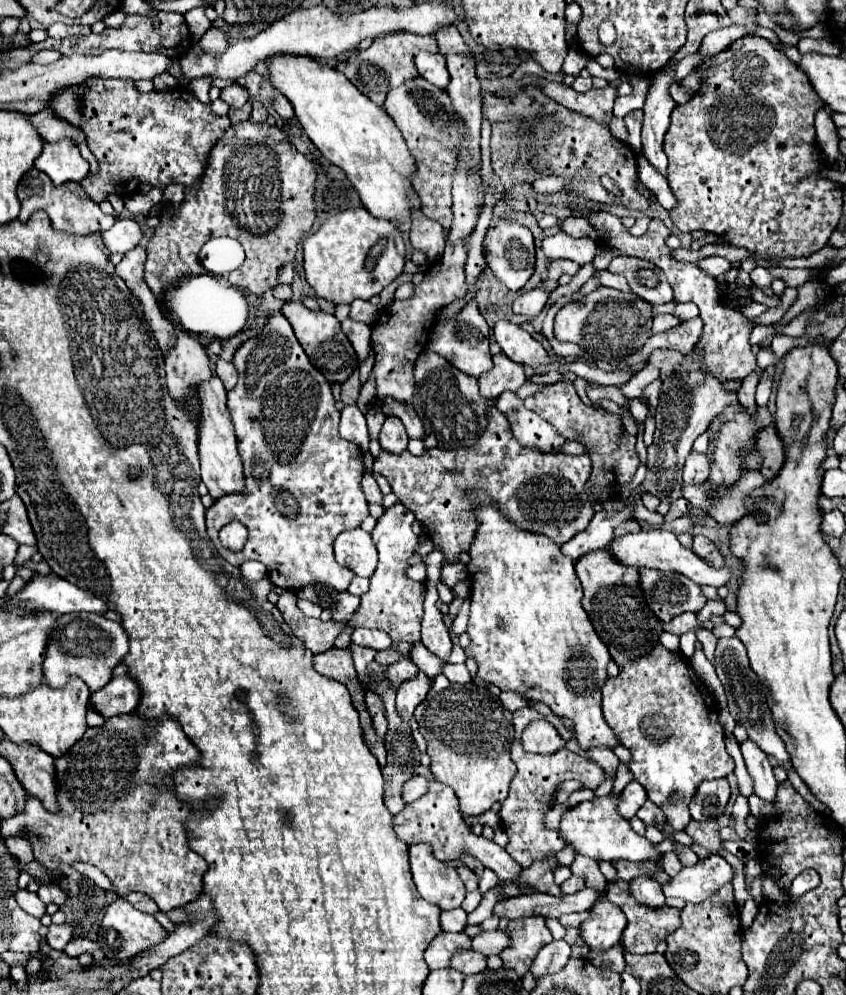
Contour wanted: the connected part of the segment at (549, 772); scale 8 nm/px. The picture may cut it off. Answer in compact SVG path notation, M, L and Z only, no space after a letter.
M522 707L518 711L512 713L514 715L514 743L512 743L512 761L518 765L518 773L512 779L510 785L510 795L504 799L502 809L500 809L500 817L504 823L504 831L510 837L510 843L506 847L508 855L520 865L520 867L530 867L534 861L544 859L550 853L558 853L564 847L564 841L560 839L558 831L548 831L544 827L544 815L552 805L554 793L558 789L558 785L566 779L578 779L585 787L594 790L602 781L604 781L604 771L600 769L598 763L586 761L584 757L572 753L572 751L558 751L554 755L532 755L526 753L520 745L520 735L524 731L524 727L534 721L534 719L546 719L544 715L536 713L530 707Z

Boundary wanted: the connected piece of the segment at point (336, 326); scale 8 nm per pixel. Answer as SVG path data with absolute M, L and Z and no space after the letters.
M298 301L284 303L282 313L290 321L290 325L292 325L302 349L306 351L310 363L326 377L328 383L344 383L354 373L354 369L358 367L356 353L354 353L346 333L342 331L340 321L334 315L324 313L324 311L310 311L308 307L304 307Z

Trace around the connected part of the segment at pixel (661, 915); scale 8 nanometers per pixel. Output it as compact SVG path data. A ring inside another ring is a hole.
M662 857L654 859L654 863L626 863L626 859L618 859L618 863L614 863L616 867L616 883L608 885L608 891L606 891L606 897L618 905L626 919L628 919L628 925L624 929L624 943L626 943L626 949L632 951L632 953L654 953L656 951L656 945L660 941L664 941L668 937L668 933L674 933L678 927L680 927L680 911L674 909L674 907L658 907L658 909L652 909L652 907L646 907L644 903L638 903L630 891L628 891L628 885L630 881L634 881L634 877L640 877L640 875L646 875L646 871L662 871Z

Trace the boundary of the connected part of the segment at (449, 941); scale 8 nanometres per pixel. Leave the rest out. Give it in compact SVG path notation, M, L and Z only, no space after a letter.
M442 931L426 949L424 961L430 969L446 969L450 967L450 959L456 951L470 949L470 937L462 933L446 933Z

